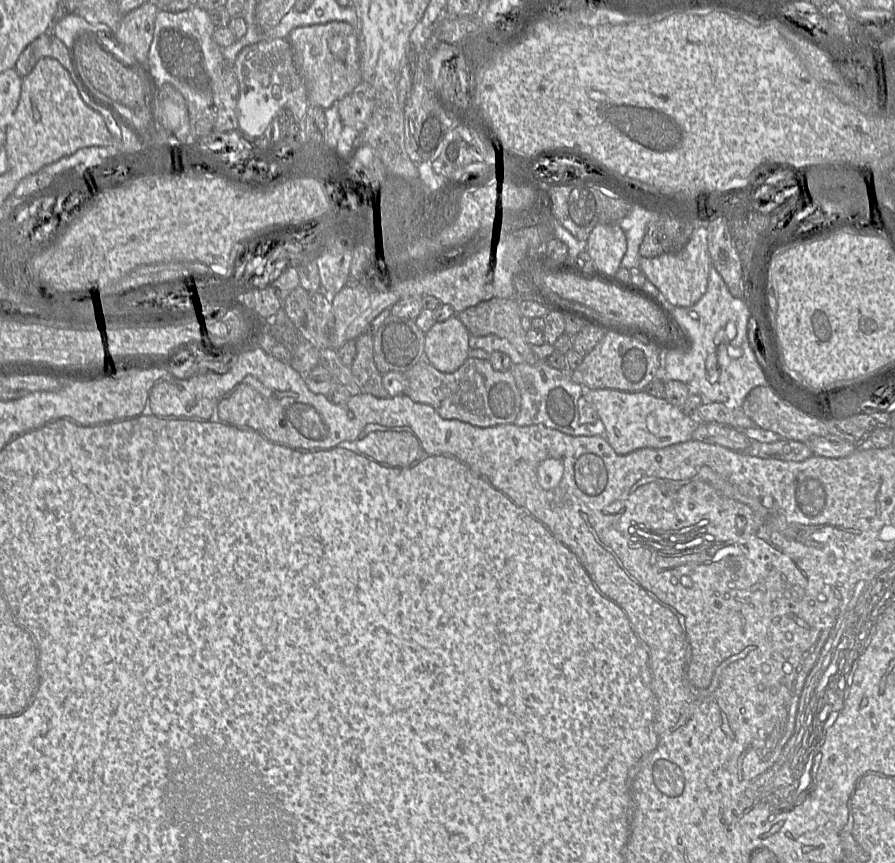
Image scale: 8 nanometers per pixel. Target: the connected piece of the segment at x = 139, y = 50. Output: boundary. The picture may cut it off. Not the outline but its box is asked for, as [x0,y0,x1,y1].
[114,1,160,63]

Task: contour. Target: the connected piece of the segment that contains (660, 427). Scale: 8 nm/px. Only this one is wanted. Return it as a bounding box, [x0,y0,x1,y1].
[583,389,700,455]

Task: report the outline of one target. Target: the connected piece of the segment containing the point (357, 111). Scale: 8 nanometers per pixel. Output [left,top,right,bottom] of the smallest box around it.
[338,82,376,131]

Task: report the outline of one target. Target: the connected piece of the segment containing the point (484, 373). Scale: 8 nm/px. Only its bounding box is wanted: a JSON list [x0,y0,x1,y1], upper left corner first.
[405,358,521,427]

